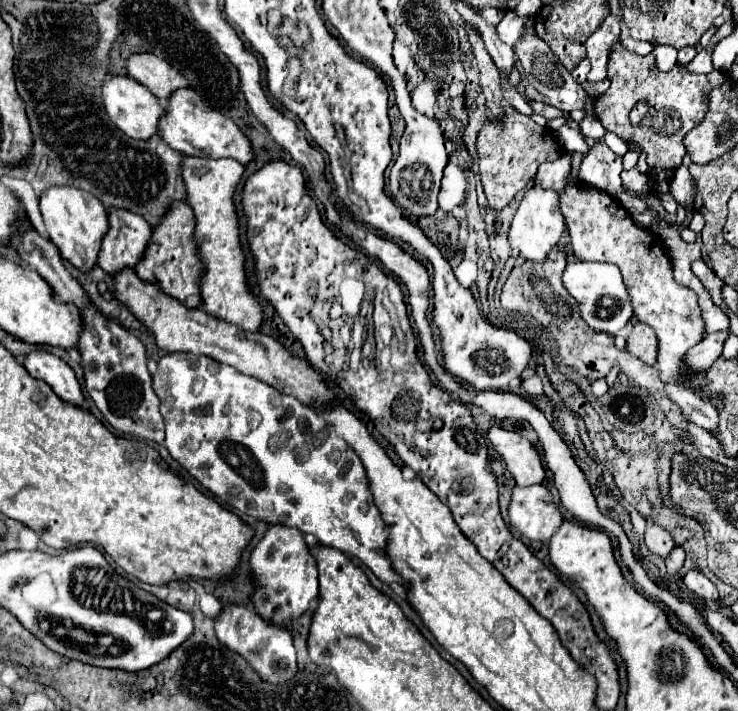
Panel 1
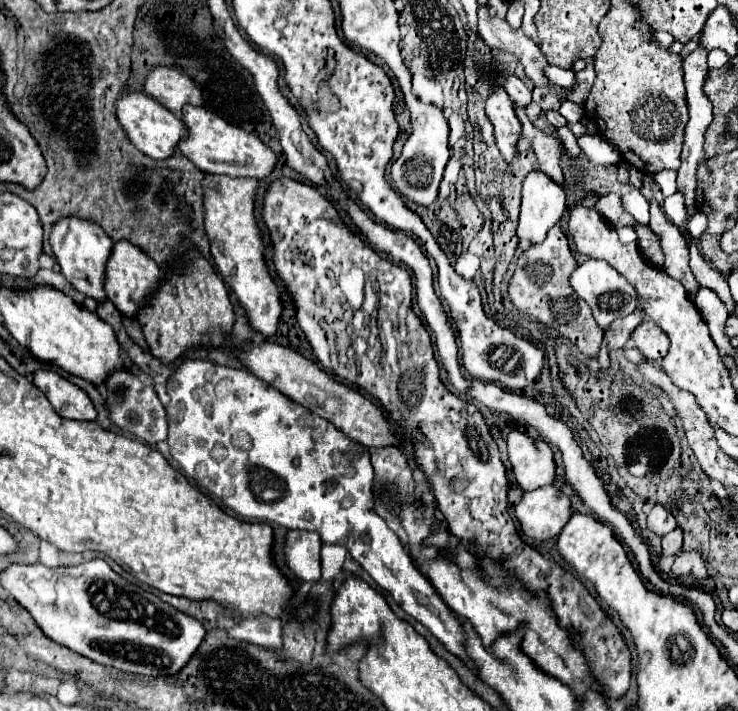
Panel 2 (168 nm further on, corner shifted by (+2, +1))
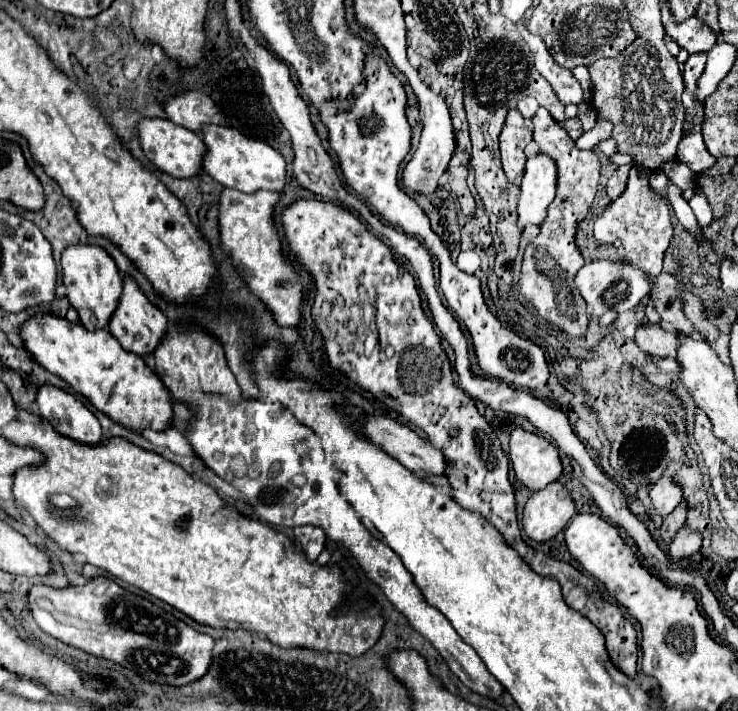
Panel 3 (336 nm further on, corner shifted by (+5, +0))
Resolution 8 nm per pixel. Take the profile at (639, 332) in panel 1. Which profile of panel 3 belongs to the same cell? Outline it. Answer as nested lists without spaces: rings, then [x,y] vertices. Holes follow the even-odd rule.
[[[641,325],[635,333],[635,343],[653,357],[673,357],[679,347],[679,337],[673,331],[665,331],[661,325]]]

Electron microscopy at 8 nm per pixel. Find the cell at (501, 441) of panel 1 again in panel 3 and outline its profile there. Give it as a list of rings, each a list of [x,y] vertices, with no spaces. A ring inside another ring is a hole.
[[[521,427],[511,433],[509,459],[517,479],[531,491],[547,487],[561,475],[561,461],[555,445]]]

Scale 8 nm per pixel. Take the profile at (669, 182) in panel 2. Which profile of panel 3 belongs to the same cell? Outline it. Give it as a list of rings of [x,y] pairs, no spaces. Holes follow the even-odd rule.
[[[669,181],[666,191],[676,218],[684,226],[687,232],[694,237],[701,228],[688,202],[682,198],[681,190]]]

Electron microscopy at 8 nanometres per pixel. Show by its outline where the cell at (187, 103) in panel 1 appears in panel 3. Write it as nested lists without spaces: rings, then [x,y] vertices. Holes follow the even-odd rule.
[[[205,125],[201,127],[201,135],[207,149],[203,155],[203,169],[211,177],[215,177],[223,187],[239,189],[243,193],[253,193],[257,189],[269,189],[269,191],[283,189],[285,159],[265,141],[247,137],[235,127],[221,127],[221,125]]]

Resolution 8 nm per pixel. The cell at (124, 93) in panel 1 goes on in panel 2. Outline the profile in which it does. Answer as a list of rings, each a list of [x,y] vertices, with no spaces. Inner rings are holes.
[[[130,92],[130,94],[122,94],[116,102],[116,114],[120,124],[124,126],[124,130],[128,132],[130,142],[146,156],[154,158],[154,160],[162,160],[162,158],[170,158],[170,154],[176,152],[178,142],[184,140],[188,136],[186,124],[182,122],[180,116],[172,114],[170,110],[166,110],[164,106],[160,106],[154,98],[142,94],[142,92]]]

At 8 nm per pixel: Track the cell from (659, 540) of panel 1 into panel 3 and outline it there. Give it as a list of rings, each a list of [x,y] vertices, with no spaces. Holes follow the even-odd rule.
[[[659,479],[659,483],[653,483],[649,495],[651,495],[653,509],[661,517],[667,517],[683,501],[681,487],[677,483],[673,483],[671,479]]]

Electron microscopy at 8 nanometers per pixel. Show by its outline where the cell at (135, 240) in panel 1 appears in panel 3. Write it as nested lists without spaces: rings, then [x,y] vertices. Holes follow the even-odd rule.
[[[125,275],[123,277],[123,293],[121,293],[117,309],[109,321],[109,331],[113,333],[113,337],[117,337],[121,347],[125,347],[125,351],[131,351],[135,355],[153,353],[155,347],[159,345],[161,337],[165,335],[167,323],[169,323],[167,317],[161,313],[161,309],[157,305],[153,305],[149,301],[149,297],[143,293],[143,289],[137,285],[137,281],[133,277]]]

